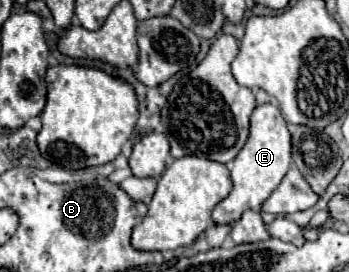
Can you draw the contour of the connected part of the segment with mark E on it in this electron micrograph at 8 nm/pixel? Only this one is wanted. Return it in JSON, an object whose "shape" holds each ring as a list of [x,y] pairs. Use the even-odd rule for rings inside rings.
{"shape":[[[274,103],[258,105],[250,117],[250,137],[246,145],[236,155],[236,159],[228,163],[232,191],[214,207],[212,219],[216,223],[234,223],[246,209],[258,209],[282,181],[282,177],[290,169],[290,163],[290,131],[280,109]]]}

